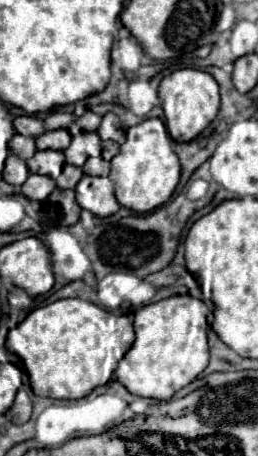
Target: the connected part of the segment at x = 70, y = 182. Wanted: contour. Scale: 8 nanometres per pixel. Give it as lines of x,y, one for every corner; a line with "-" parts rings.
65,165
65,167
63,167
63,173
61,173
59,179
55,179
55,181
57,181
57,187
63,187
63,189
75,189
75,185
79,183
81,177
83,177
81,167

